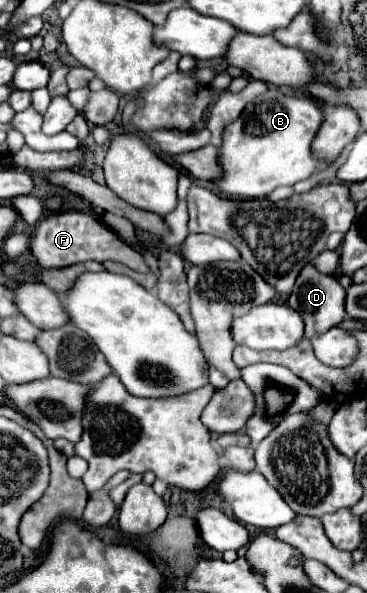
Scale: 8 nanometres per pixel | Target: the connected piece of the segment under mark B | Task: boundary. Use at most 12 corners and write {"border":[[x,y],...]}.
{"border":[[268,88],[226,126],[216,188],[266,198],[318,166],[322,110]]}

